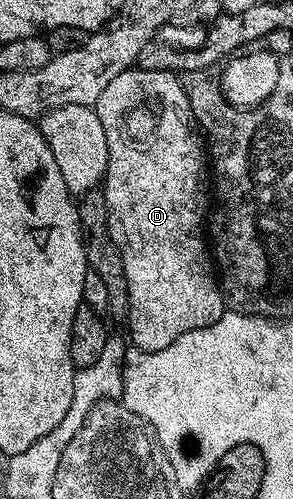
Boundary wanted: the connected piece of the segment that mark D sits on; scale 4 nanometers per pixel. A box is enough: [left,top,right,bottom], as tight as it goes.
[93,67,225,353]

